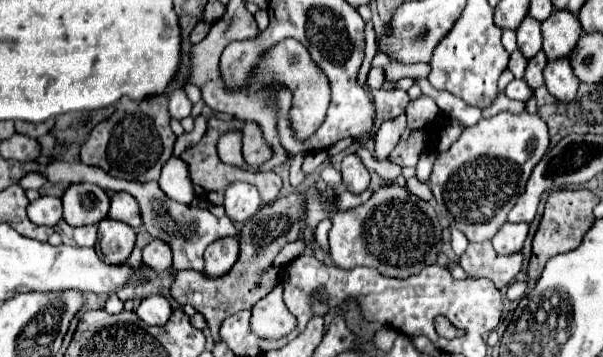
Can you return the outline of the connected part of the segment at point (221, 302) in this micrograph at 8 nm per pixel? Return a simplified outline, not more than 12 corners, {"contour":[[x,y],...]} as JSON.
{"contour":[[303,193],[263,205],[221,279],[179,271],[171,295],[211,335],[277,285],[273,259],[301,231]]}

